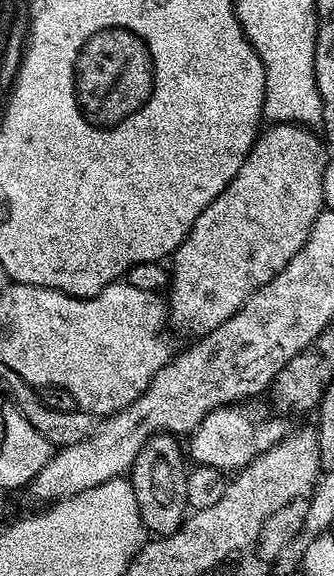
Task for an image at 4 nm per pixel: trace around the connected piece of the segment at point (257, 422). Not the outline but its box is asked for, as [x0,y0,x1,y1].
[188,404,287,472]

